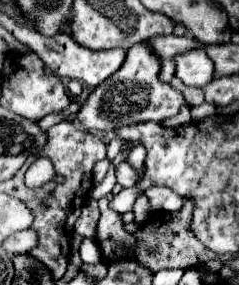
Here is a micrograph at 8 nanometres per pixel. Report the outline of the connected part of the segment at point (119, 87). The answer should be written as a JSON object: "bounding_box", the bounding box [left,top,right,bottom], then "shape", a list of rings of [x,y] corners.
{"bounding_box":[78,43,190,131],"shape":[[[138,43],[128,49],[128,57],[124,65],[108,77],[98,89],[90,93],[82,109],[78,111],[78,121],[82,129],[86,131],[112,131],[122,125],[134,125],[142,121],[156,121],[162,123],[182,111],[182,107],[190,107],[180,91],[176,91],[172,85],[162,83],[160,73],[162,61],[158,61],[158,55],[148,47],[148,43]]]}

